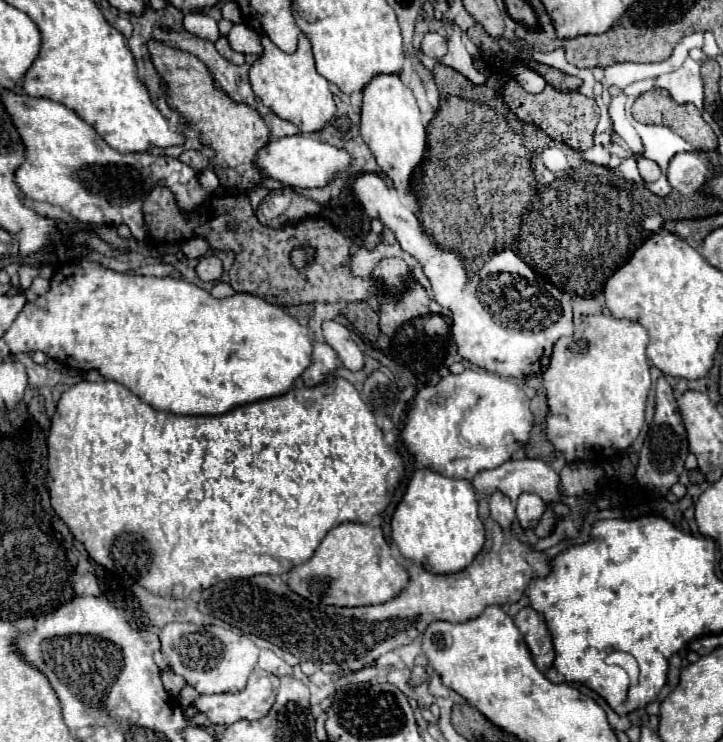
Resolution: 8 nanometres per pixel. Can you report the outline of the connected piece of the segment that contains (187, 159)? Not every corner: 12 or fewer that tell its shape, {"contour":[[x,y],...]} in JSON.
{"contour":[[185,151],[179,159],[195,171],[211,167],[201,151]]}

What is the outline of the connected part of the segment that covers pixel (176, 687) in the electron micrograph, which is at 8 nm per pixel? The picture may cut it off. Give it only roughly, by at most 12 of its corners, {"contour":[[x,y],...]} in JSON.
{"contour":[[163,671],[161,681],[169,695],[177,695],[185,685],[183,677]]}

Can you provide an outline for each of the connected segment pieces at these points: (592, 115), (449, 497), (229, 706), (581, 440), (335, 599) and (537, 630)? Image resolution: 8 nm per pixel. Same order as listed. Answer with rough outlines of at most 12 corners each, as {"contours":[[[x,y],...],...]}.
{"contours":[[[551,85],[501,89],[521,121],[575,151],[593,147],[599,107]],[[413,473],[393,517],[401,555],[457,573],[485,543],[471,481]],[[253,669],[241,693],[199,695],[215,725],[255,721],[277,699],[279,677]],[[597,313],[543,373],[567,461],[625,451],[651,389],[647,331]],[[333,527],[291,569],[311,603],[387,603],[409,585],[381,527]],[[523,607],[515,625],[535,665],[547,673],[555,649],[547,623],[533,607]]]}

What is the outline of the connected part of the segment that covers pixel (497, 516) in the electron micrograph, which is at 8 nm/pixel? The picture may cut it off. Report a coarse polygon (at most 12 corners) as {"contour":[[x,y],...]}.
{"contour":[[495,491],[489,501],[491,517],[509,529],[515,507],[509,497]]}

